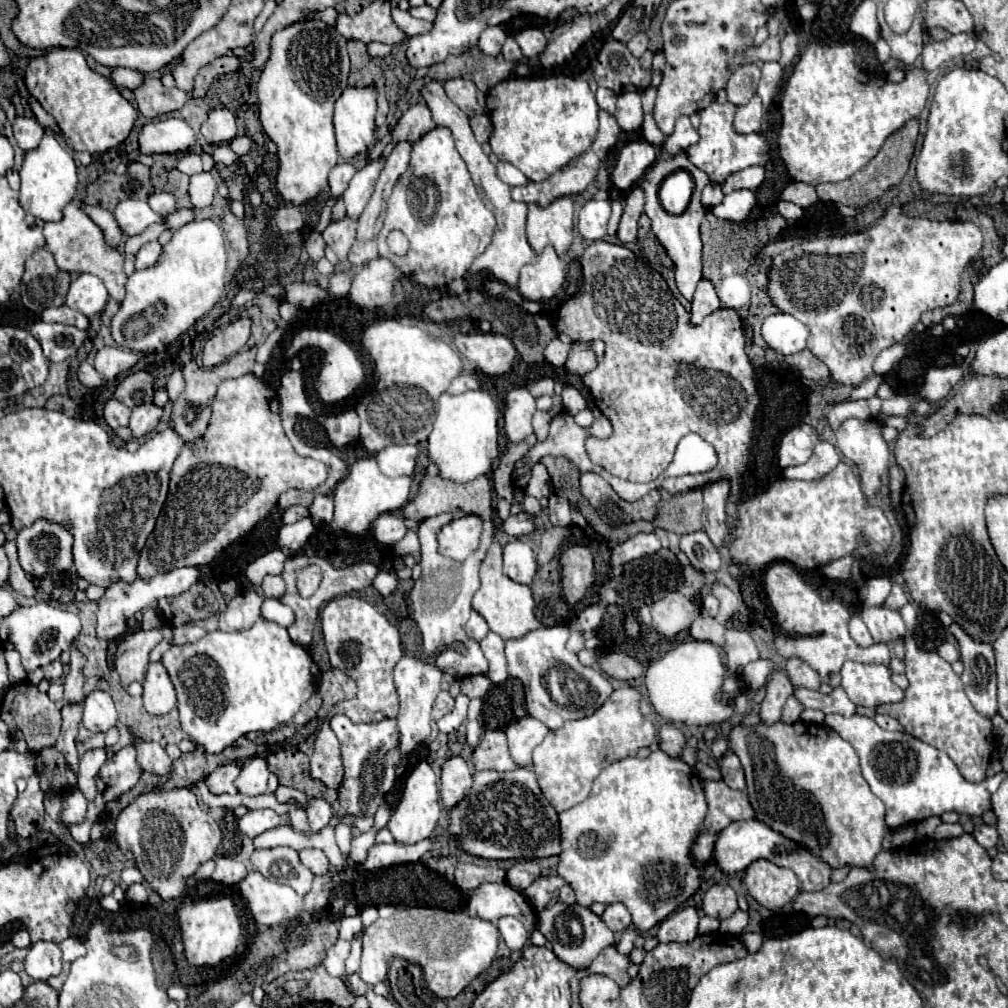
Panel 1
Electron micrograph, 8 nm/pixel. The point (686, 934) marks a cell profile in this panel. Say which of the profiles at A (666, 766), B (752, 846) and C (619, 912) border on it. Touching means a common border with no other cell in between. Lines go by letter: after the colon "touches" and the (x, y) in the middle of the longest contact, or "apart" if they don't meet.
A: touches (670, 912)
B: apart
C: apart

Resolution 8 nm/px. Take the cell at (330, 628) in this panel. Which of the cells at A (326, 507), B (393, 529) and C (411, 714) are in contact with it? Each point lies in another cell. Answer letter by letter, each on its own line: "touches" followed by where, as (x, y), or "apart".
A: apart
B: apart
C: touches (395, 685)

